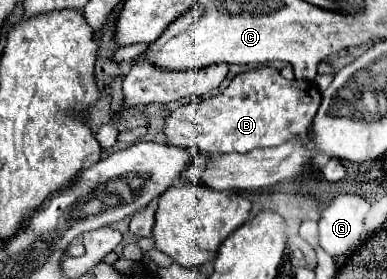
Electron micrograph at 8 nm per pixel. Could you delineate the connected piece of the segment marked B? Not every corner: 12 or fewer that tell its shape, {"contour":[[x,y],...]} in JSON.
{"contour":[[263,65],[165,119],[169,143],[249,153],[305,133],[321,93]]}

